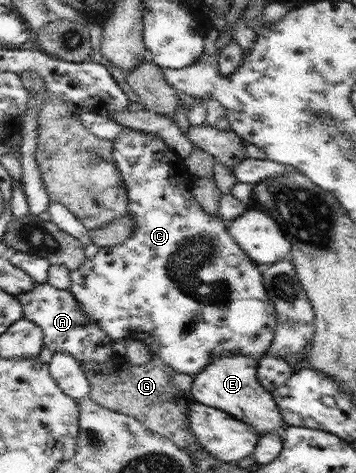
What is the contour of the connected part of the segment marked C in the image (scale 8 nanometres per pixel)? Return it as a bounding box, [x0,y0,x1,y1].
[69,127,275,375]

